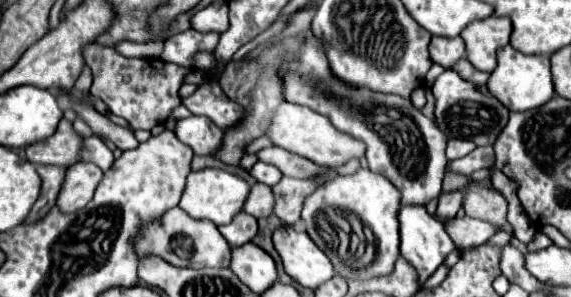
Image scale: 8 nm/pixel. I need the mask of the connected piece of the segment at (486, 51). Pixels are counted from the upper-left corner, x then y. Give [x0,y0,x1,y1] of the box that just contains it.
[461,16,511,72]

